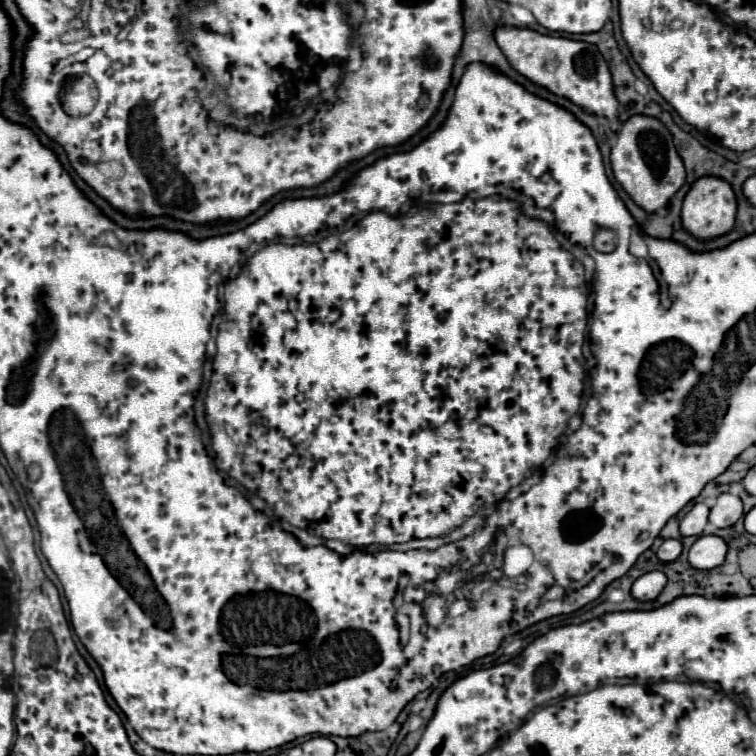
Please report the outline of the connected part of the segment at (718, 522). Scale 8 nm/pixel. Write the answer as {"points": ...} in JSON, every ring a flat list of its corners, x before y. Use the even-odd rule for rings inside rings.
{"points":[[722,493,710,511,710,523,716,527,732,527,742,517,742,501,738,495]]}

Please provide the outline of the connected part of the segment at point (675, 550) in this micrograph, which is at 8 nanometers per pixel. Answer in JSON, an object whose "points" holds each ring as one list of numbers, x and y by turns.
{"points":[[666,539,662,545,660,545,660,549,658,549,658,559,660,561,674,561,678,555,682,553,682,543,678,541,678,539]]}

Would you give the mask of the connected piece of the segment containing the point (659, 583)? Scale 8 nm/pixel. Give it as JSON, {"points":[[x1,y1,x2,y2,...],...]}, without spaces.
{"points":[[650,571,638,577,632,585,632,595,638,601,652,601,660,595,660,591,666,585,666,575,662,571]]}

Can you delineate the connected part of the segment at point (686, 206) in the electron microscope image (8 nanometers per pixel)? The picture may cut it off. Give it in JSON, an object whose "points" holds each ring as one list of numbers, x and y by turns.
{"points":[[700,177,692,183,682,203,682,225,696,239,714,239,728,233,736,217,736,195,728,181,720,177]]}

